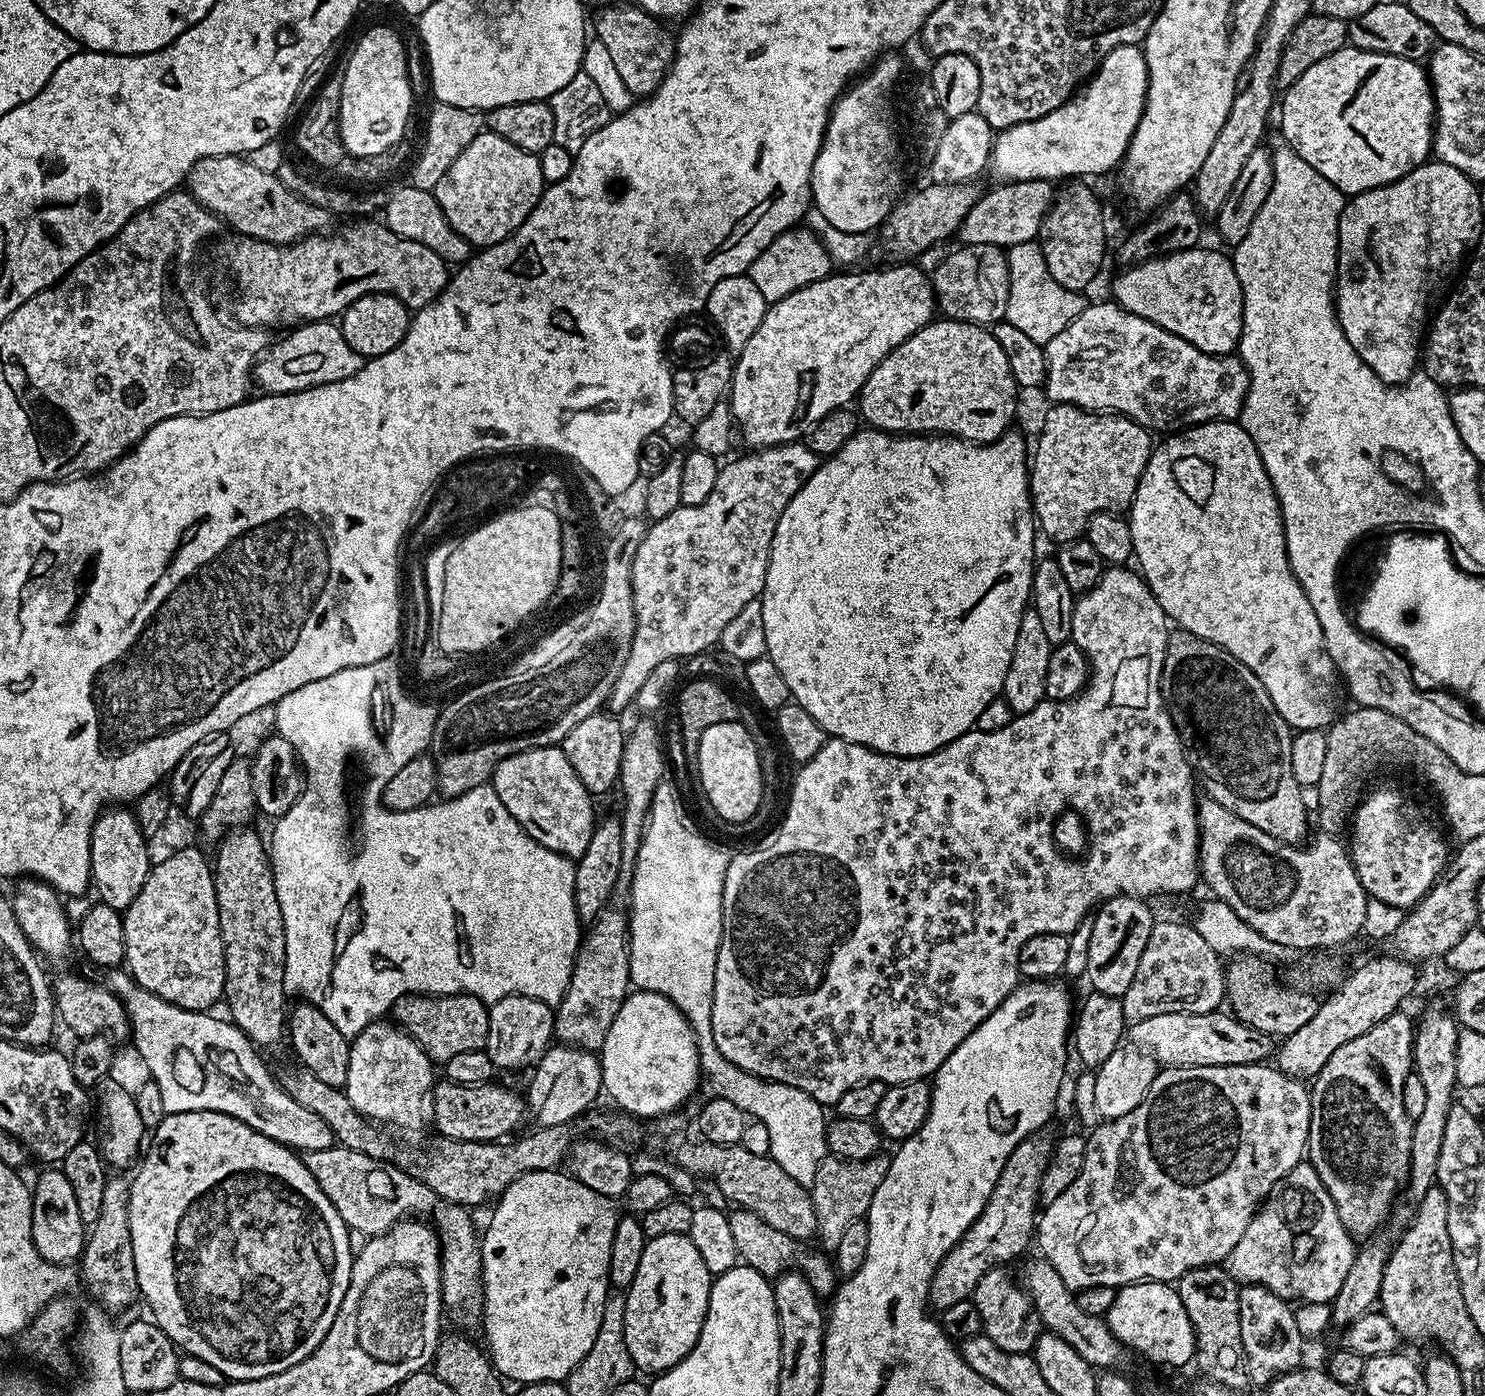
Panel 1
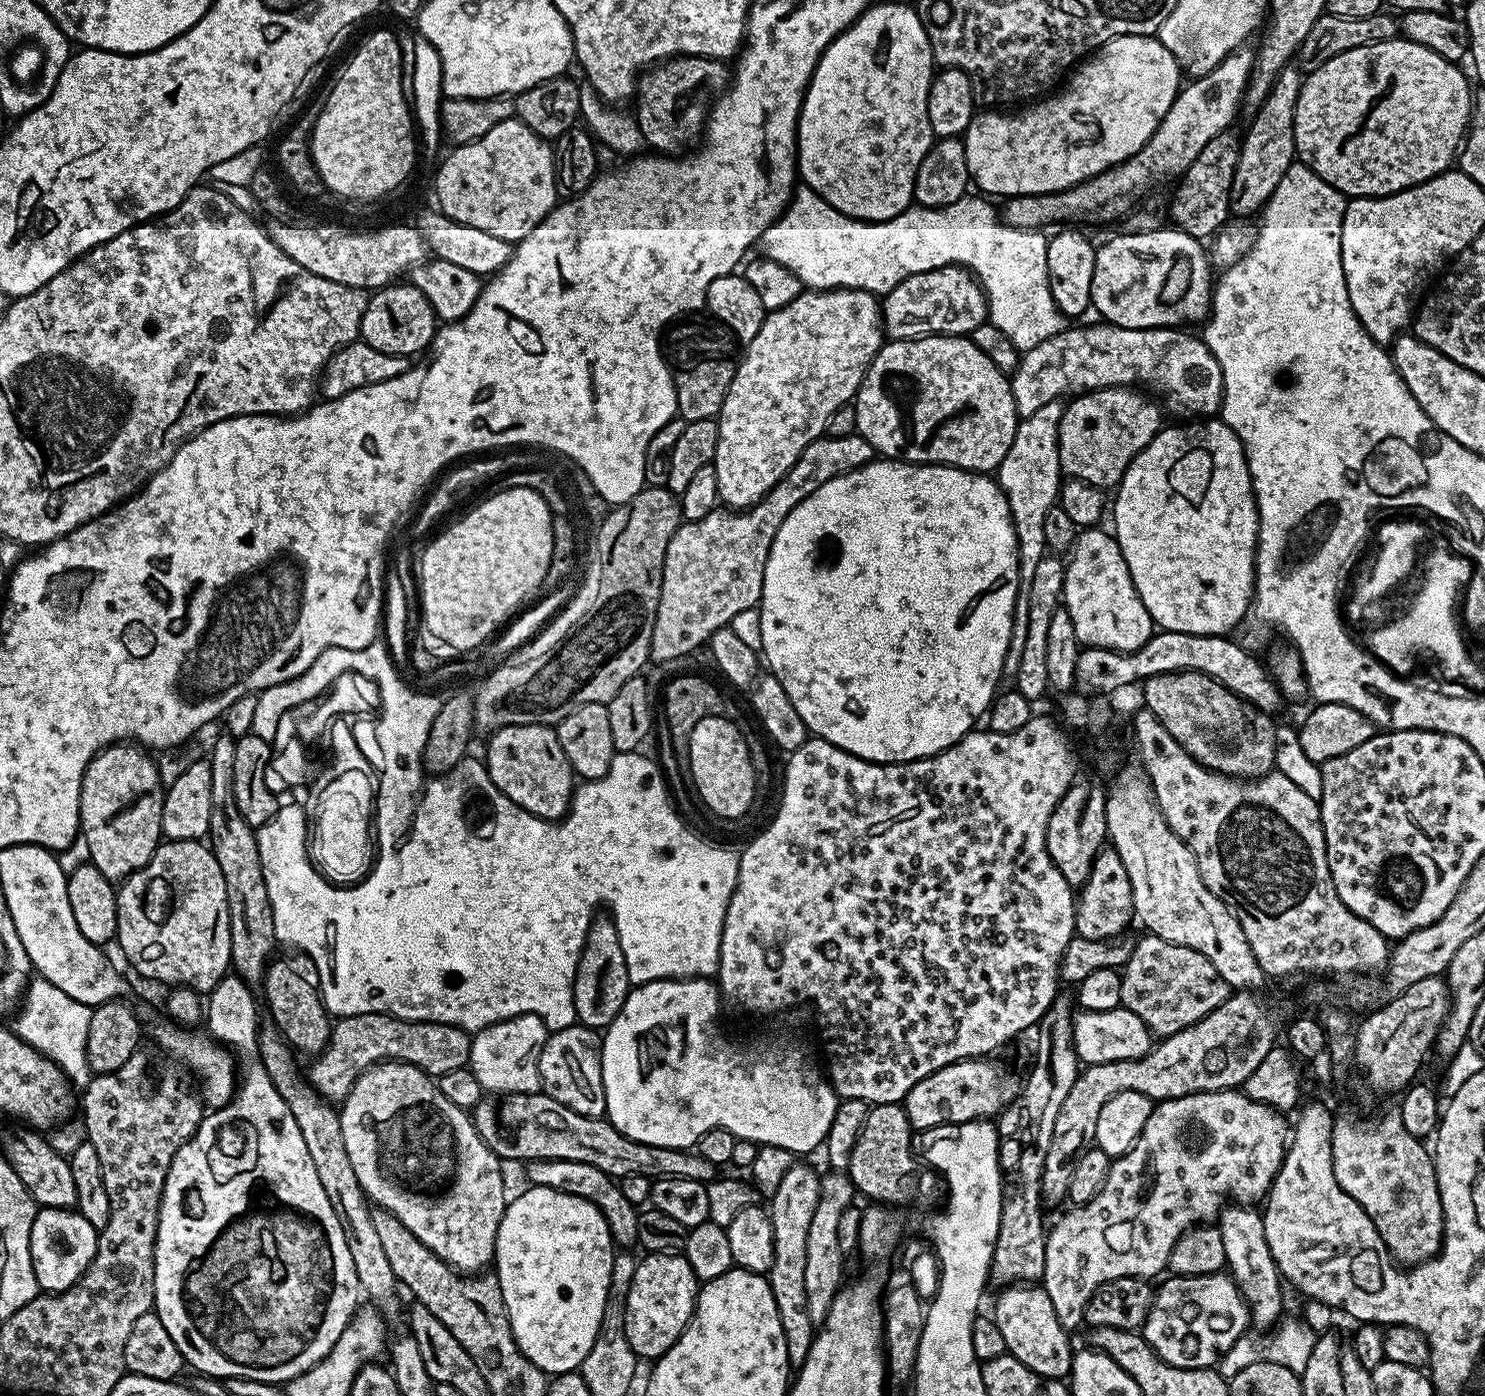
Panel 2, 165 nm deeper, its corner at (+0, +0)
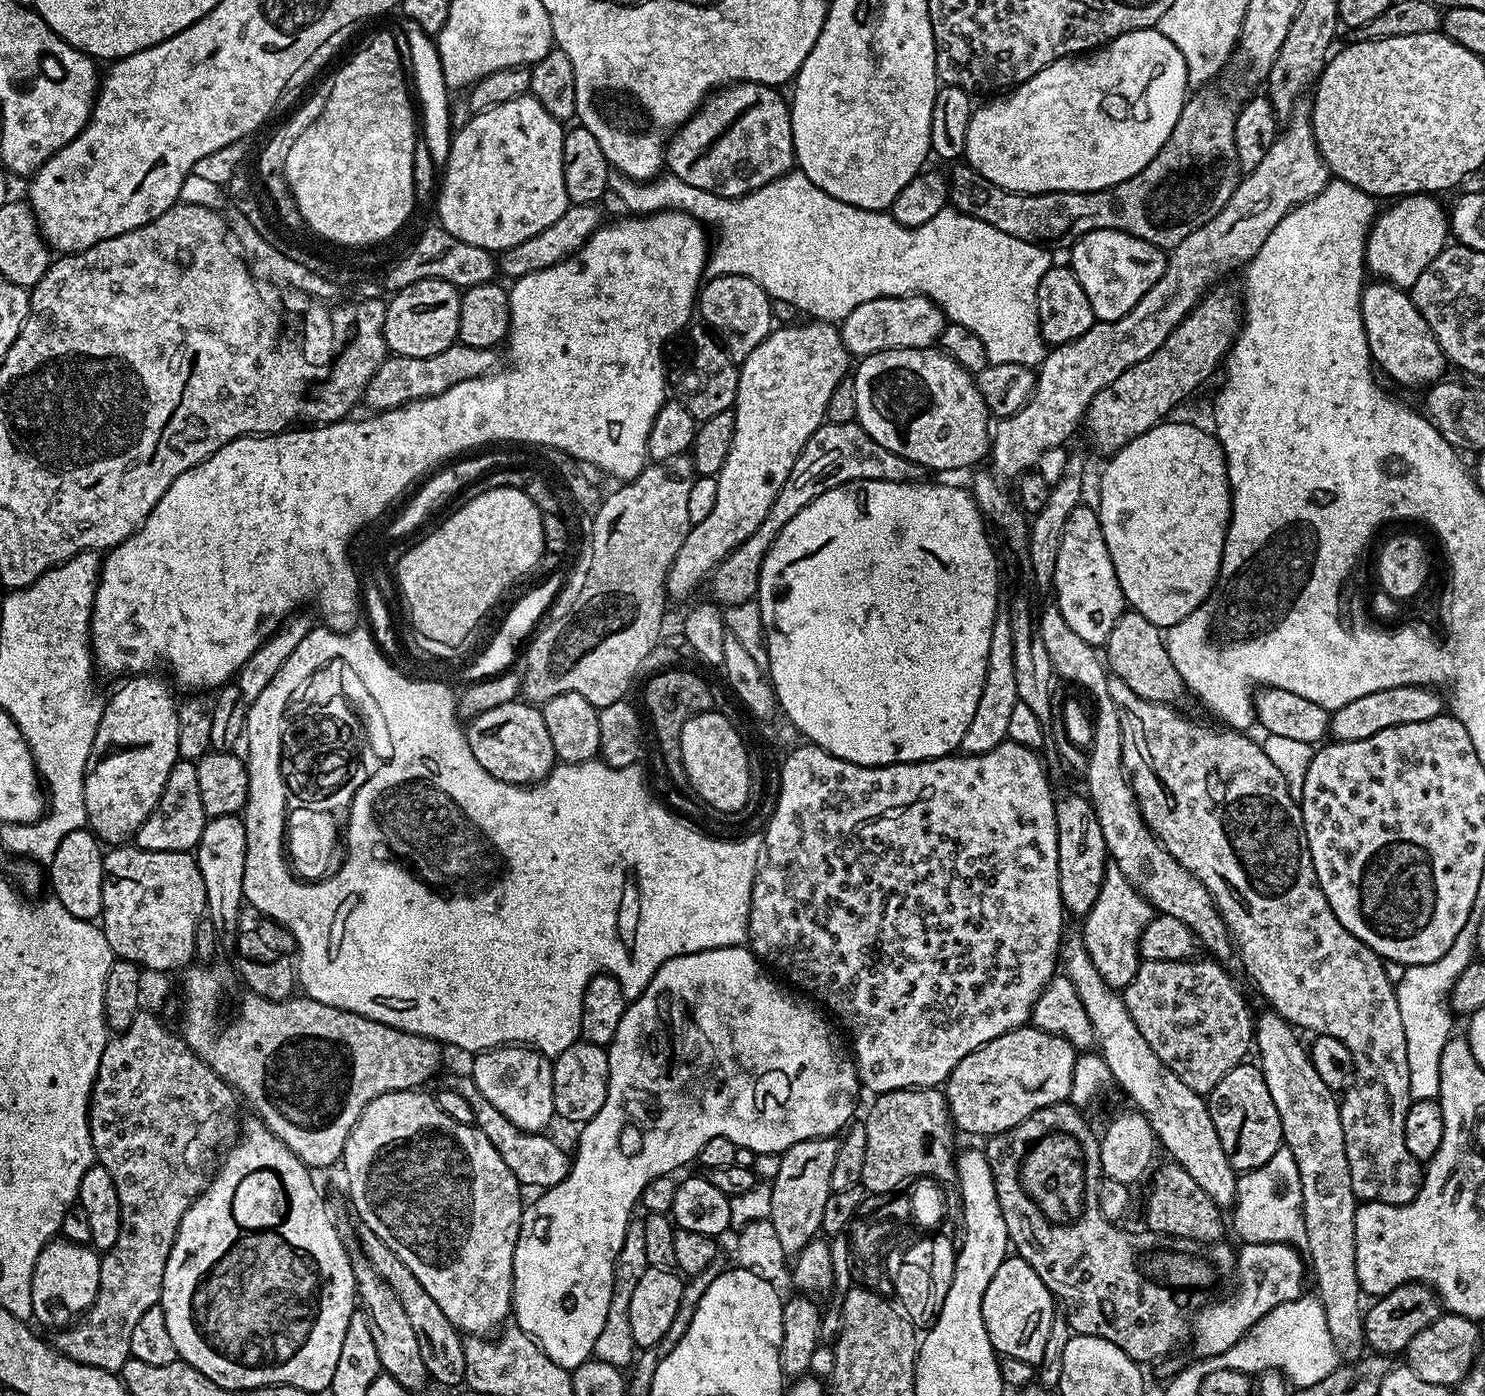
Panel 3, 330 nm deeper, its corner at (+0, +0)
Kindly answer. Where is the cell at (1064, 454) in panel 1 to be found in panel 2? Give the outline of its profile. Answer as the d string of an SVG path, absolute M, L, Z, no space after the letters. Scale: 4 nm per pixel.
M1099 388L1097 392L1086 392L1069 399L1064 404L1062 422L1058 426L1058 462L1061 473L1074 480L1084 480L1101 490L1115 489L1126 474L1130 462L1160 433L1160 416L1161 405L1143 391L1132 388Z

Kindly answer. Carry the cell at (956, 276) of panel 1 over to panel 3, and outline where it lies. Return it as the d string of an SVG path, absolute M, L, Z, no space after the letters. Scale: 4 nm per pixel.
M912 293L906 296L879 296L864 302L841 321L839 329L849 355L863 358L890 349L931 348L939 341L947 323L944 312L928 296Z

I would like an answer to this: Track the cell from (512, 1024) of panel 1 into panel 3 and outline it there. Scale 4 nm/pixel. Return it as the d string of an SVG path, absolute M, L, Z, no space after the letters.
M501 1046L475 1053L470 1069L472 1081L482 1090L486 1102L506 1114L523 1132L543 1133L554 1120L553 1061L532 1046Z

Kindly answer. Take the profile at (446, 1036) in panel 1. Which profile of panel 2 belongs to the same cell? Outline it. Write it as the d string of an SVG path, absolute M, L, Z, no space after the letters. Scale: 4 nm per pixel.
M386 1012L374 1014L354 1014L353 1016L339 1017L333 1023L332 1033L328 1045L323 1052L315 1057L312 1069L307 1069L306 1076L313 1088L329 1102L343 1102L350 1094L354 1082L368 1068L381 1062L399 1062L412 1064L420 1068L425 1074L433 1078L442 1074L450 1074L450 1070L458 1070L468 1064L470 1050L472 1049L472 1036L463 1028L453 1024L435 1024L429 1020L403 1020L397 1016L390 1016Z

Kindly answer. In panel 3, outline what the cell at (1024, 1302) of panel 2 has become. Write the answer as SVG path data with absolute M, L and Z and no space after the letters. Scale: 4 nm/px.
M1009 1255L1002 1262L1002 1266L998 1266L994 1278L990 1278L990 1286L986 1286L986 1294L982 1298L982 1318L992 1347L1000 1356L1022 1358L1022 1362L1039 1366L1042 1362L1042 1354L1046 1350L1046 1338L1050 1338L1050 1326L1054 1315L1052 1304L1054 1305L1052 1291L1042 1282L1042 1278L1038 1278L1038 1274L1022 1257Z

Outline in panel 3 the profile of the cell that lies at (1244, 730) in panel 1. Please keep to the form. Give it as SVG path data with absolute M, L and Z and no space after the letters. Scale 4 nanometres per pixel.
M1131 610L1124 611L1114 630L1110 630L1110 638L1102 645L1102 652L1111 675L1122 678L1126 686L1130 686L1134 694L1138 694L1138 698L1166 704L1180 702L1176 700L1186 695L1182 674L1178 674L1174 662L1170 662L1170 654L1164 645L1164 632L1155 628L1146 618L1142 618L1142 614Z

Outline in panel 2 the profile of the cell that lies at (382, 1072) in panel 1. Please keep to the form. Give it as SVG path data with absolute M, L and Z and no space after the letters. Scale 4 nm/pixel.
M381 1062L372 1065L360 1077L358 1082L350 1090L350 1094L343 1100L338 1108L340 1121L342 1122L342 1138L346 1142L346 1154L350 1158L350 1166L354 1166L354 1174L362 1186L364 1195L377 1209L389 1212L422 1246L426 1246L438 1258L442 1258L450 1267L455 1268L461 1274L480 1274L484 1268L493 1263L496 1254L496 1239L498 1238L498 1226L502 1222L502 1214L506 1207L506 1195L504 1196L504 1172L502 1161L482 1142L475 1124L472 1123L471 1115L465 1109L454 1106L442 1095L442 1090L438 1090L435 1079L428 1076L420 1068L415 1068L412 1064L401 1064L399 1062Z

